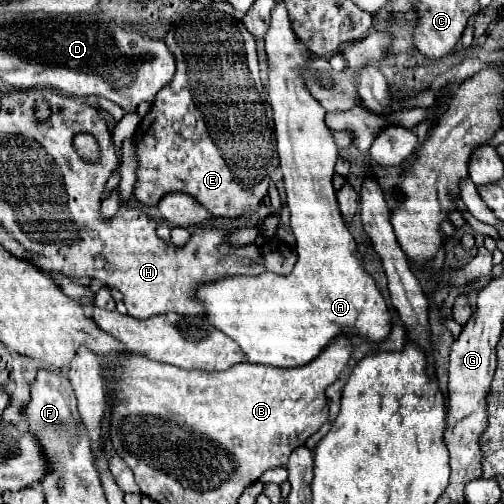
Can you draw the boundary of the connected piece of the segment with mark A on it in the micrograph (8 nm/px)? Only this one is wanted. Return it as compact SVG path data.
M279 1L271 11L269 31L265 35L265 53L269 67L269 99L275 121L277 153L283 171L283 183L287 191L287 205L291 211L291 229L297 239L297 265L289 275L261 273L261 275L231 275L217 277L195 289L195 301L205 309L205 321L215 325L221 333L231 337L245 353L247 363L263 363L273 367L301 367L313 361L321 349L339 333L351 331L353 335L367 337L369 341L381 341L391 331L391 315L387 305L375 287L373 277L363 269L363 257L357 251L357 243L351 237L335 197L333 167L337 161L337 143L333 131L325 125L325 109L305 89L303 71L313 59L313 53L295 37L285 1Z

